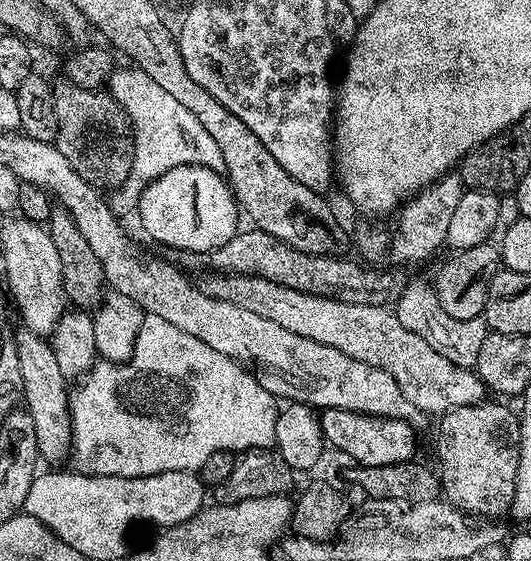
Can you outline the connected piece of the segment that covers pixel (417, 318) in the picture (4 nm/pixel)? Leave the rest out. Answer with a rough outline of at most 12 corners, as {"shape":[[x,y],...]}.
{"shape":[[408,281],[393,309],[458,366],[474,367],[486,317],[454,318],[430,281]]}

